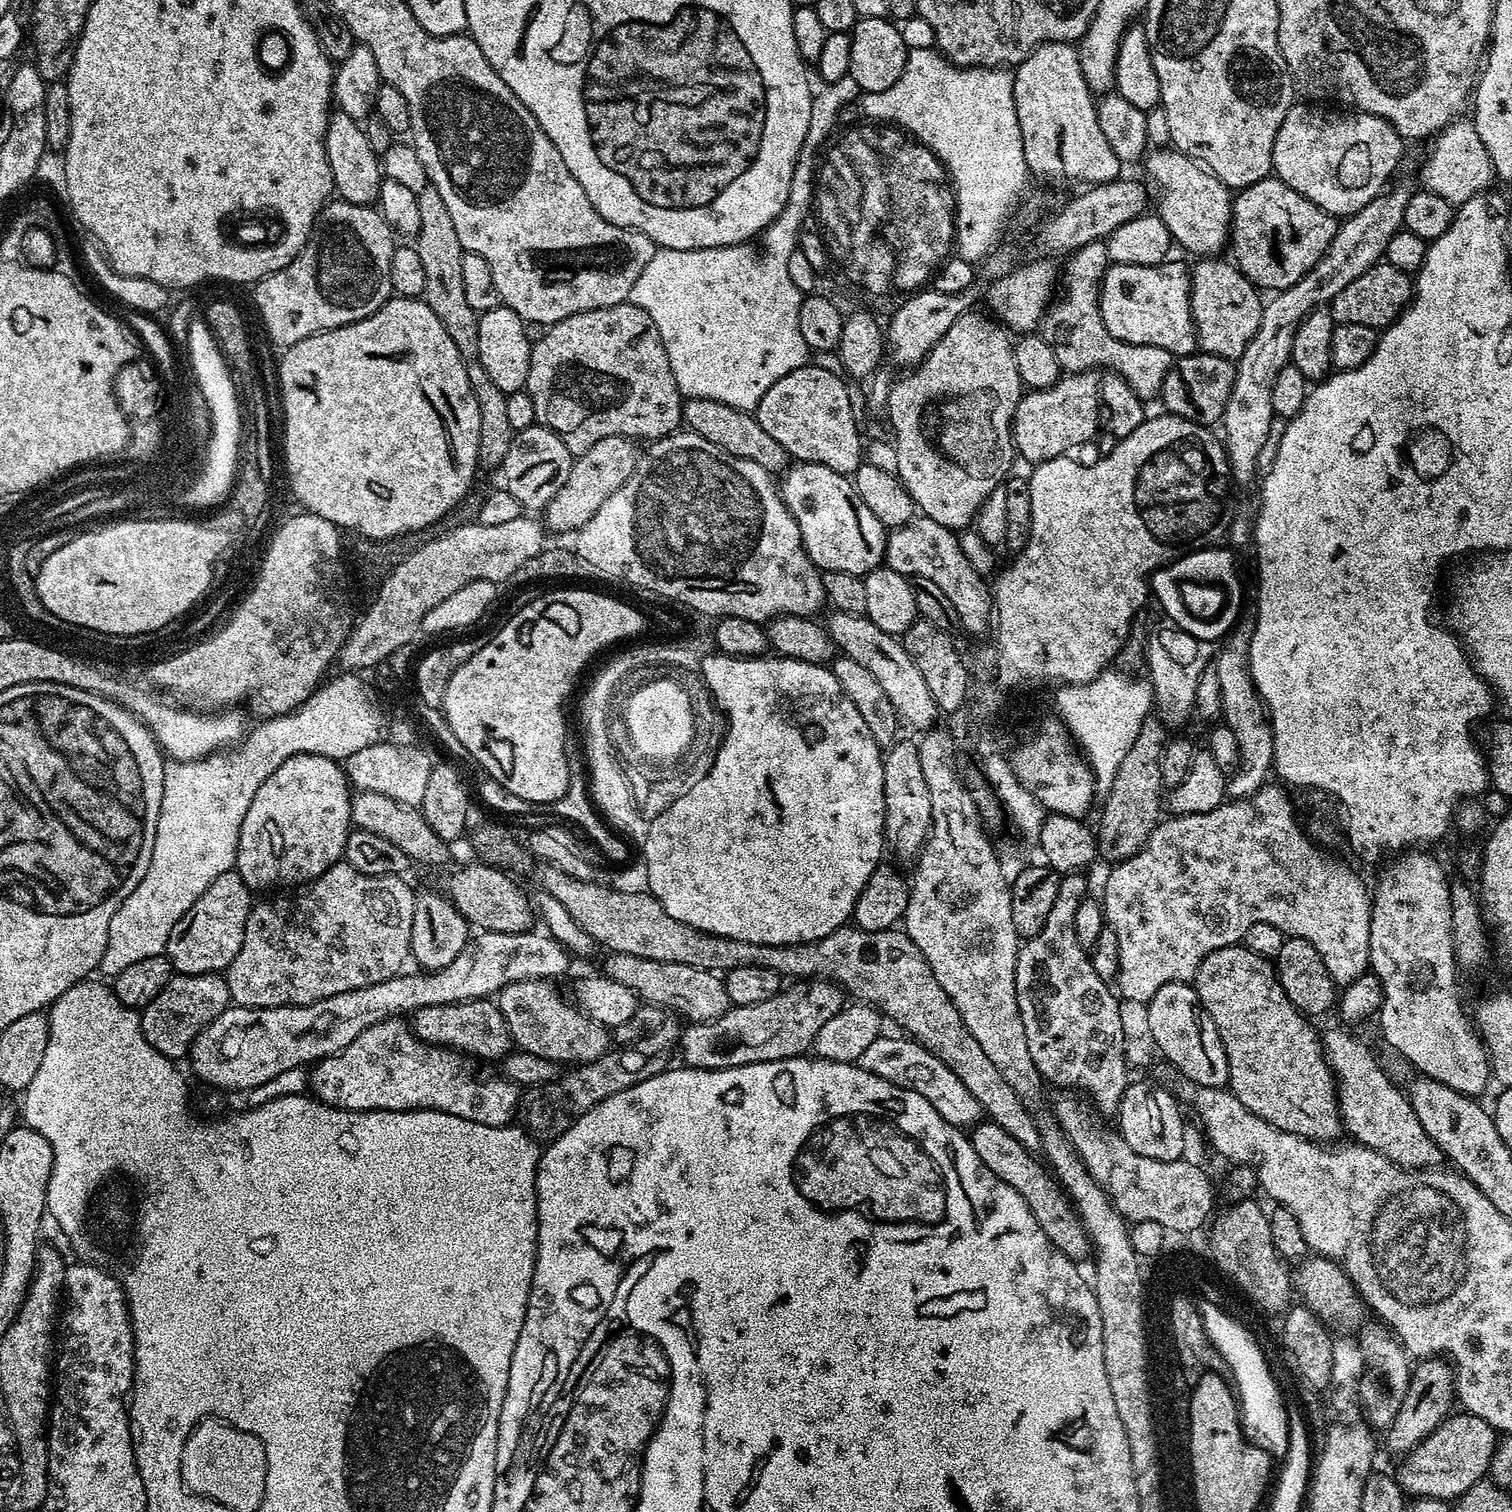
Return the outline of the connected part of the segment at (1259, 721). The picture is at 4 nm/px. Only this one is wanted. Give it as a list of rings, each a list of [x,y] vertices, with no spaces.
[[[1241,619],[1232,628],[1230,635],[1223,641],[1222,647],[1214,657],[1218,687],[1222,690],[1222,720],[1230,726],[1230,730],[1234,730],[1234,739],[1238,742],[1240,755],[1240,767],[1235,768],[1226,780],[1226,792],[1232,800],[1249,799],[1259,788],[1269,783],[1274,772],[1272,725],[1268,722],[1264,702],[1256,692],[1248,669],[1248,643],[1252,637],[1252,626],[1251,619]]]

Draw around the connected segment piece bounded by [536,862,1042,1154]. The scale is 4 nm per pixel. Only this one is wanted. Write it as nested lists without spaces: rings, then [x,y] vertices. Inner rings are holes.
[[[540,862],[536,868],[536,880],[539,887],[562,902],[578,926],[590,934],[601,949],[608,948],[609,953],[634,954],[663,964],[674,962],[698,966],[707,972],[719,970],[725,973],[738,966],[766,966],[766,970],[774,970],[781,978],[832,981],[849,997],[872,1005],[887,1019],[889,1016],[898,1027],[905,1028],[900,1030],[911,1039],[946,1062],[946,1066],[962,1078],[962,1086],[978,1098],[991,1123],[1002,1126],[1006,1134],[1022,1142],[1027,1152],[1036,1154],[1041,1151],[1041,1134],[1035,1115],[1022,1106],[1022,1098],[1014,1094],[994,1062],[986,1058],[986,1050],[978,1046],[978,1038],[970,1034],[946,990],[942,990],[938,978],[934,978],[926,958],[904,931],[867,932],[855,926],[845,926],[826,934],[826,938],[805,944],[755,944],[686,926],[686,922],[670,918],[670,914],[666,914],[664,907],[647,890],[623,892],[620,888],[607,888],[596,880],[579,880],[552,862]]]

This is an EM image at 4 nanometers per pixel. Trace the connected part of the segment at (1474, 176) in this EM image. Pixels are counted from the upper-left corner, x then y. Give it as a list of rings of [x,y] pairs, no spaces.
[[[1471,119],[1453,120],[1445,128],[1440,129],[1432,142],[1432,153],[1429,154],[1420,176],[1424,179],[1423,187],[1446,198],[1448,204],[1459,206],[1466,203],[1470,198],[1481,195],[1484,189],[1480,188],[1486,187],[1491,180],[1494,180],[1492,163],[1486,154],[1486,146],[1482,146],[1482,138],[1478,138],[1478,130],[1472,125]]]

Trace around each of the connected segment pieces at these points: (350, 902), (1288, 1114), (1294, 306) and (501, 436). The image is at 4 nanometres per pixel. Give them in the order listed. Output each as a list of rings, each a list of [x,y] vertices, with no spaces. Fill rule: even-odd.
[[[346,862],[330,866],[318,879],[311,881],[297,896],[280,896],[277,900],[264,900],[253,903],[250,914],[246,918],[246,930],[242,938],[242,950],[230,962],[226,970],[228,994],[231,1003],[238,1008],[281,1008],[291,1004],[310,1004],[330,998],[331,995],[344,994],[346,991],[358,990],[360,987],[374,986],[375,983],[386,982],[405,971],[404,963],[409,963],[412,947],[410,946],[410,926],[414,926],[414,888],[400,876],[375,876],[362,874],[362,870],[354,870]]]
[[[1243,943],[1231,944],[1225,948],[1214,950],[1200,963],[1194,977],[1194,987],[1202,1006],[1210,1014],[1210,1018],[1222,1038],[1222,1046],[1226,1050],[1226,1062],[1228,1063],[1227,1087],[1238,1098],[1238,1102],[1242,1102],[1242,1106],[1246,1106],[1254,1114],[1258,1114],[1258,1118],[1270,1122],[1270,1126],[1274,1126],[1283,1132],[1298,1134],[1302,1138],[1317,1142],[1339,1141],[1342,1136],[1342,1121],[1340,1119],[1340,1102],[1336,1099],[1337,1079],[1332,1068],[1328,1065],[1328,1057],[1324,1054],[1321,1033],[1319,1031],[1315,1032],[1312,1029],[1313,1021],[1305,1016],[1304,1013],[1299,1012],[1290,1002],[1290,998],[1286,998],[1286,990],[1282,990],[1280,980],[1276,976],[1273,961],[1254,954],[1249,948],[1244,947]]]
[[[1396,188],[1385,190],[1375,196],[1360,212],[1341,219],[1333,231],[1332,241],[1324,251],[1324,256],[1294,286],[1281,288],[1271,301],[1265,303],[1262,310],[1262,322],[1258,322],[1258,334],[1250,338],[1246,350],[1235,361],[1234,388],[1226,402],[1224,436],[1222,443],[1228,454],[1228,470],[1233,481],[1248,484],[1255,481],[1256,467],[1260,464],[1260,455],[1268,444],[1268,435],[1272,432],[1274,413],[1270,402],[1270,390],[1274,390],[1274,378],[1292,359],[1292,343],[1296,327],[1302,318],[1313,309],[1327,305],[1345,286],[1350,286],[1354,278],[1366,274],[1375,264],[1384,260],[1384,251],[1396,232],[1404,228],[1404,215],[1408,205],[1409,189]]]
[[[434,187],[423,188],[416,194],[418,211],[422,221],[420,232],[414,238],[414,247],[418,250],[418,258],[422,258],[422,266],[426,273],[426,290],[422,297],[425,304],[438,314],[438,322],[446,326],[446,334],[458,346],[458,354],[462,354],[462,362],[466,366],[466,378],[470,378],[470,386],[474,390],[474,398],[478,402],[480,425],[478,426],[478,458],[481,469],[499,468],[507,451],[510,450],[513,430],[506,411],[508,393],[498,390],[494,382],[490,382],[490,374],[482,366],[478,358],[478,322],[479,315],[466,299],[462,283],[462,258],[465,250],[462,242],[458,242],[458,233],[454,231],[454,221],[450,218],[450,210],[446,210],[446,202],[442,202],[442,194]]]

